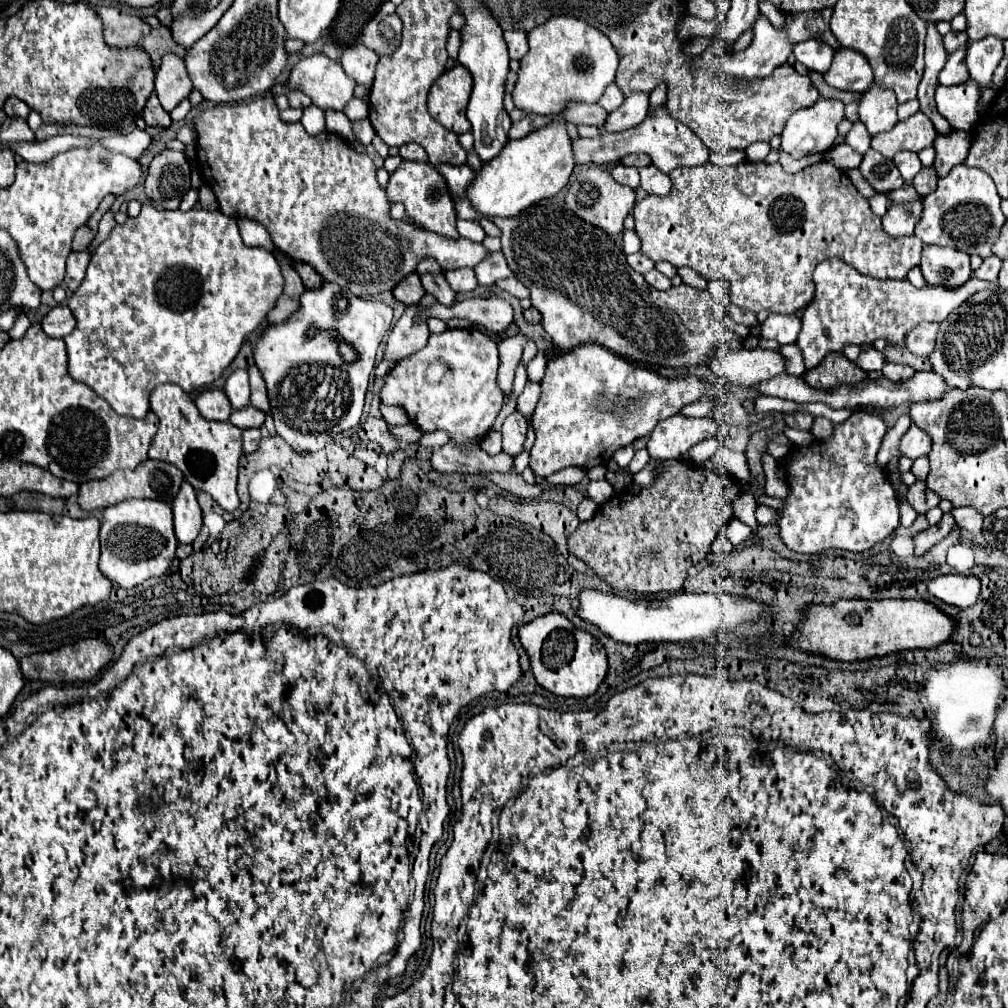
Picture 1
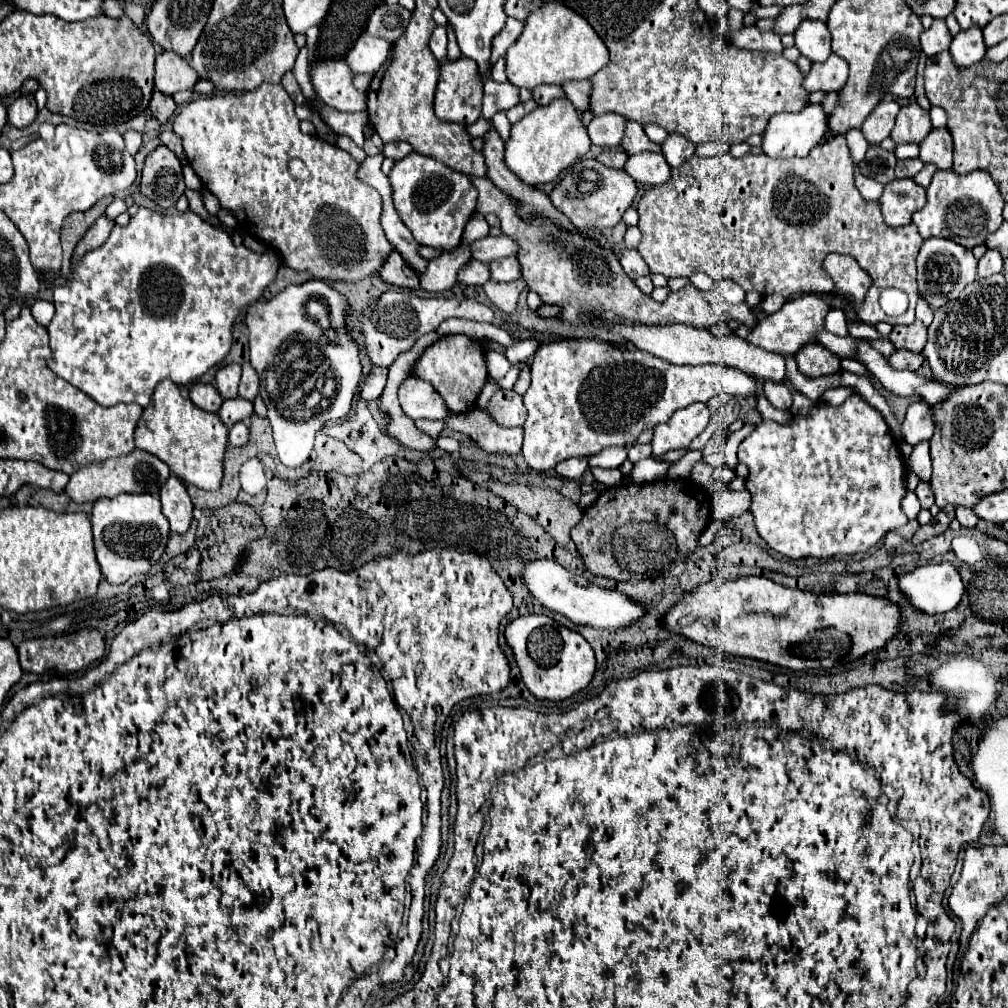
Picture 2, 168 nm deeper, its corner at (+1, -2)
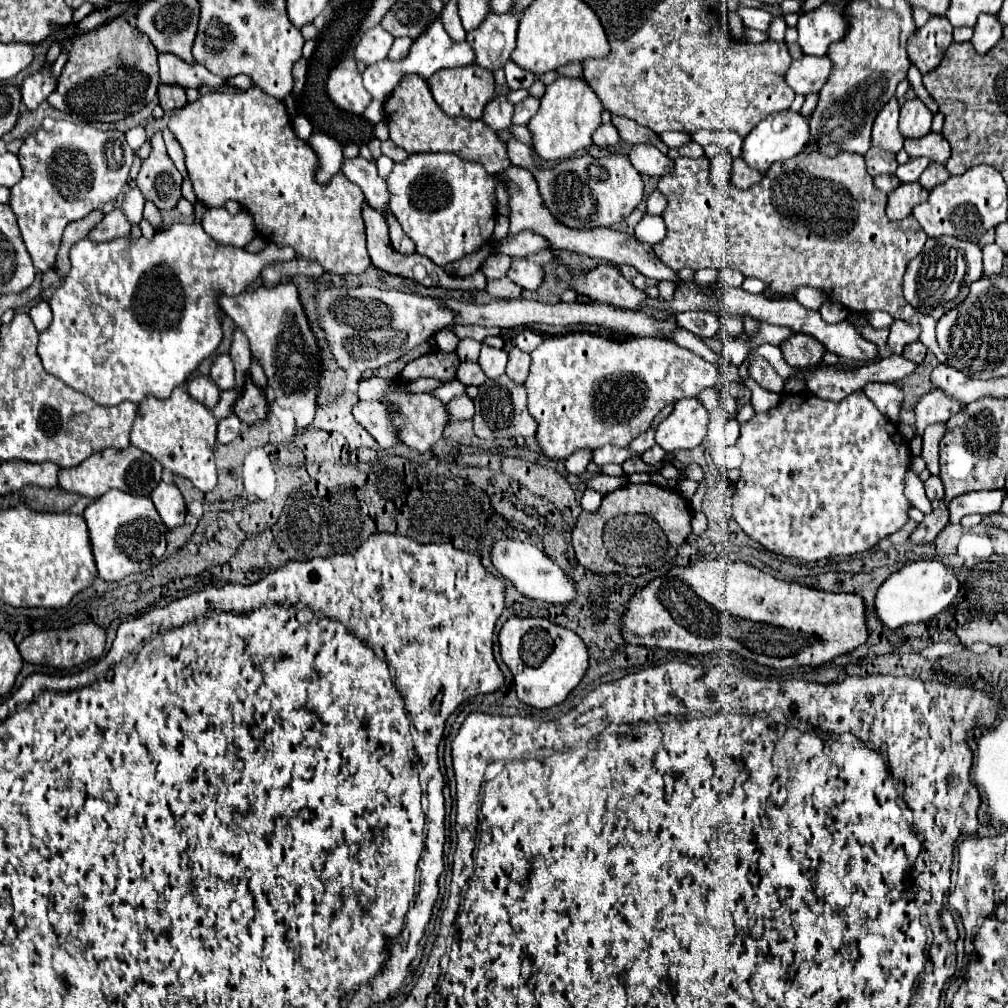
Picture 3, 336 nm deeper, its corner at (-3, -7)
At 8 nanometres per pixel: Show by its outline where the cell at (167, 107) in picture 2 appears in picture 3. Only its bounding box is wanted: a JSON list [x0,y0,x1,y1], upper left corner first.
[158,84,188,112]

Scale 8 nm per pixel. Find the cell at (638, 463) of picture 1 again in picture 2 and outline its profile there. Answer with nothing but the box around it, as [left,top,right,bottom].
[628,445,652,463]

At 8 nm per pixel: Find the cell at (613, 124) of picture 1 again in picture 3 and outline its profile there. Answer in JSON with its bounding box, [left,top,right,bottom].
[592,124,620,148]

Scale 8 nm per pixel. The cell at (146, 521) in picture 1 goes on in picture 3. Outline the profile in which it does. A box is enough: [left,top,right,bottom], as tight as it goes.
[82,490,168,582]

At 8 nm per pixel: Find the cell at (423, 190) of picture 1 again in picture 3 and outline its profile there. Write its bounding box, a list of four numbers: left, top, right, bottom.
[386,152,496,266]

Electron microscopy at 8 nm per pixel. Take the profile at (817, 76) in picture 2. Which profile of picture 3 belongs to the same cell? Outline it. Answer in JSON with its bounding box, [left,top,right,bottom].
[786,56,832,96]

